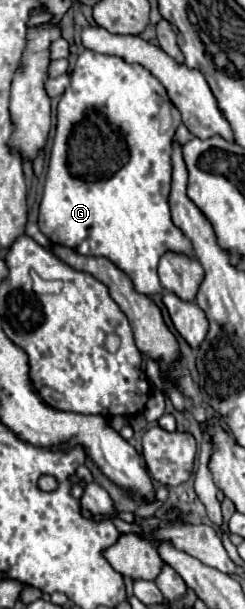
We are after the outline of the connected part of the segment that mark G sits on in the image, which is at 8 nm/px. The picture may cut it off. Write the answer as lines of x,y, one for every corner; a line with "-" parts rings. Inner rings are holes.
84,51
72,71
70,87
64,91
58,103
58,127
55,129
44,195
40,201
38,227
50,241
66,245
82,255
108,257
114,265
118,265
132,277
136,291
144,295
154,295
162,291
156,267
158,259
166,251
178,251
186,255
194,253
190,239
172,223
168,207
172,177
172,141
174,131
180,125
180,117
174,117
172,111
174,107
166,97
166,89
148,69
138,63
126,63
124,59
118,59
114,55
-
114,135
122,137
120,143
124,143
124,147
128,149
128,163
118,173
114,173

